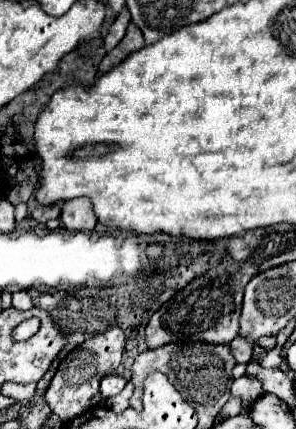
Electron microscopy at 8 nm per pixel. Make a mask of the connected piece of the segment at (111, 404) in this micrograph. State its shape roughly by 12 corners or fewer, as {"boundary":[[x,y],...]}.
{"boundary":[[128,381],[116,396],[108,398],[107,407],[120,413],[129,407],[134,392]]}

